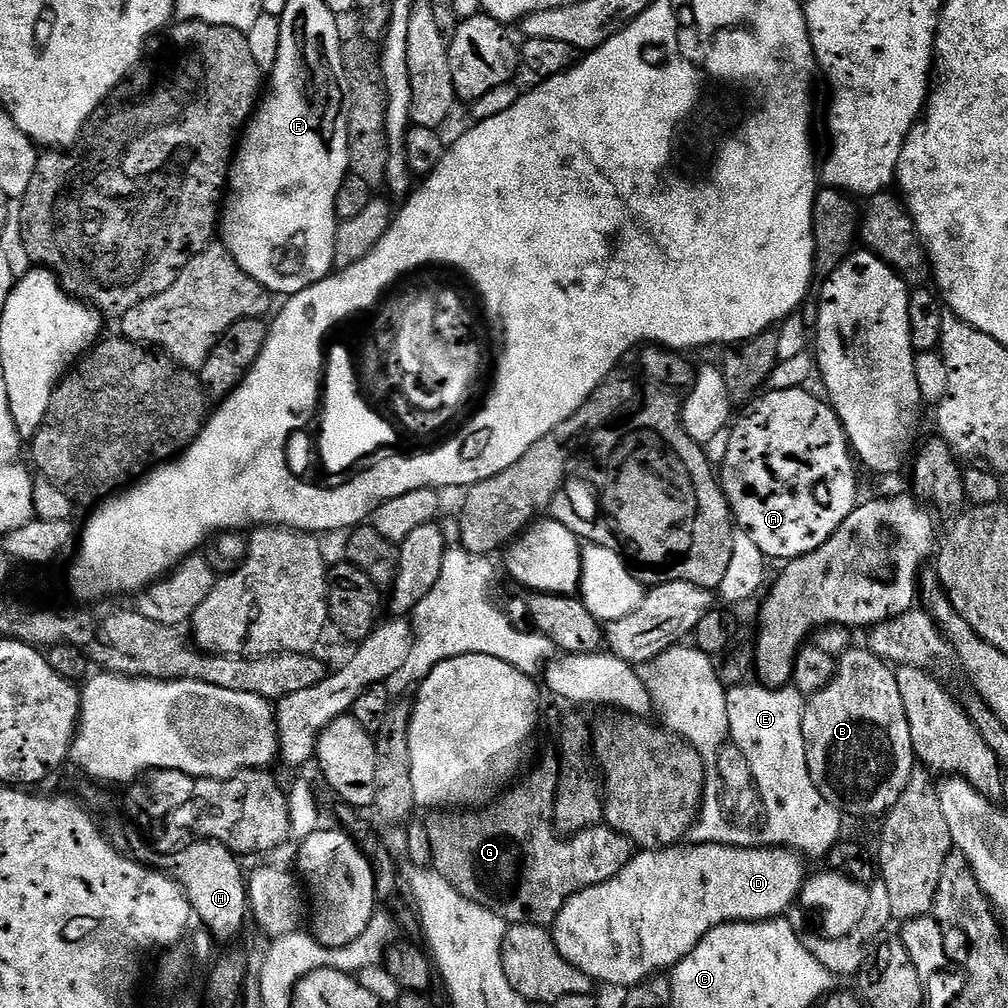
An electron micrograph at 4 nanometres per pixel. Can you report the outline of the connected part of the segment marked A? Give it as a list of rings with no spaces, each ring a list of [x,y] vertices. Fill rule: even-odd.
[[[807,387],[796,389],[765,391],[763,394],[757,395],[743,409],[744,417],[740,421],[735,421],[734,427],[731,429],[732,438],[728,442],[728,449],[724,452],[724,469],[719,469],[718,479],[720,487],[724,490],[724,496],[728,500],[728,505],[732,507],[732,515],[735,523],[741,529],[744,529],[752,536],[754,542],[758,544],[765,556],[779,562],[787,562],[796,560],[800,556],[807,556],[809,552],[816,552],[824,543],[836,533],[842,526],[842,522],[846,522],[849,514],[855,510],[858,497],[856,497],[856,468],[857,461],[854,459],[854,453],[849,443],[847,432],[844,429],[843,422],[840,421],[839,414],[827,399],[819,400],[814,393],[808,392]]]

